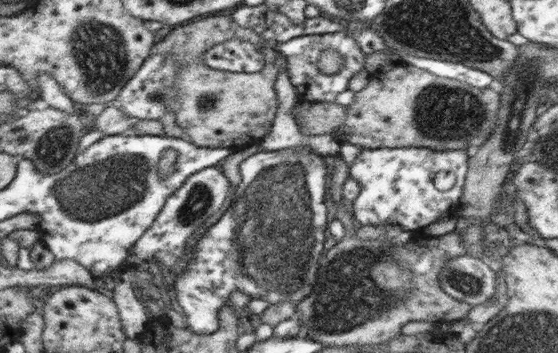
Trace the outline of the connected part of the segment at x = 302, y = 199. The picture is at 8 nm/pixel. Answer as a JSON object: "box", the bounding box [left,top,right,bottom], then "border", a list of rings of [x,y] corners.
{"box":[173,147,329,334],"border":[[[308,147],[287,150],[257,152],[243,160],[240,165],[241,184],[233,188],[235,203],[205,237],[199,237],[193,259],[183,273],[175,277],[173,289],[176,299],[187,316],[187,328],[197,334],[210,334],[219,327],[219,309],[229,304],[229,297],[241,291],[251,299],[265,299],[269,305],[280,301],[299,302],[313,291],[316,284],[319,259],[326,249],[327,205],[325,195],[329,182],[329,167],[321,154]]]}

